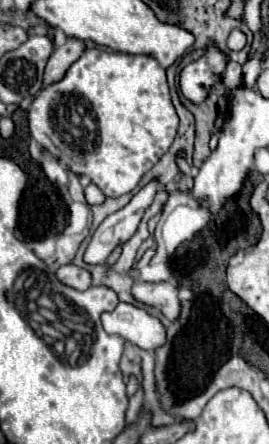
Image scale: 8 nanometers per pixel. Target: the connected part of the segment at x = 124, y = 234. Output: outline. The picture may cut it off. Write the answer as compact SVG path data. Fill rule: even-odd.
M152 178L146 186L142 186L132 200L118 212L106 216L106 220L96 228L88 250L84 254L84 262L88 264L104 264L114 248L124 246L132 234L136 232L144 210L152 204L158 190L158 178Z

